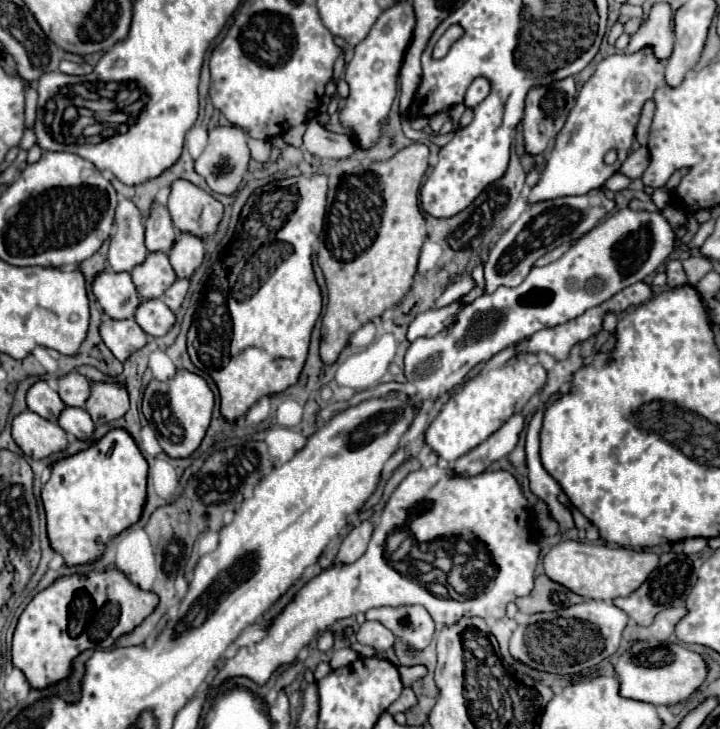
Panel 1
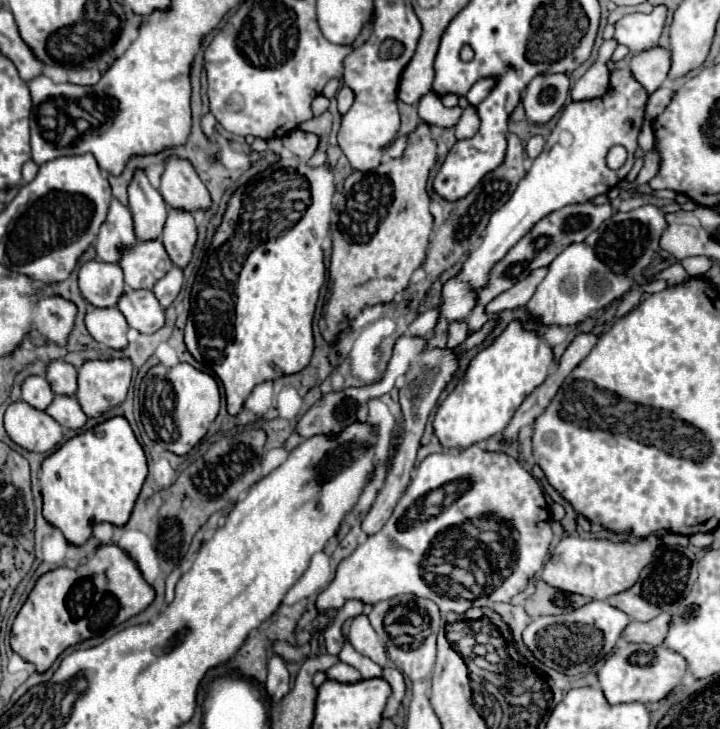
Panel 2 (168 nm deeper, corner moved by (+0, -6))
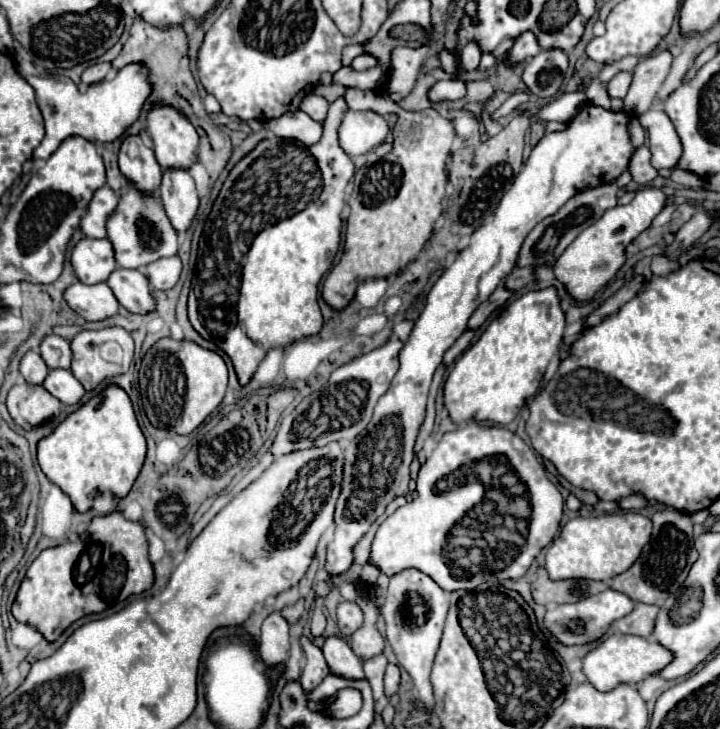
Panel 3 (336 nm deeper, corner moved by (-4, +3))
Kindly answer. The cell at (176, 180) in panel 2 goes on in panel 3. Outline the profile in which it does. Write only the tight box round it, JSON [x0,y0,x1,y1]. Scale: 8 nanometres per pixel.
[147,104,199,168]

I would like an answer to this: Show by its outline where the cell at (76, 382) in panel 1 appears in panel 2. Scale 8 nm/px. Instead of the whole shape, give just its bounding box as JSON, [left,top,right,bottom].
[45,361,77,397]

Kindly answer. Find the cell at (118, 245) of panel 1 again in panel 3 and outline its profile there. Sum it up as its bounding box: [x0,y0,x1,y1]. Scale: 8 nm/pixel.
[79,186,117,238]

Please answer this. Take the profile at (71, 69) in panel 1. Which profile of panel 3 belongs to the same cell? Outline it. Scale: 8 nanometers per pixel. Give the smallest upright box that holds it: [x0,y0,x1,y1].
[81,62,111,84]

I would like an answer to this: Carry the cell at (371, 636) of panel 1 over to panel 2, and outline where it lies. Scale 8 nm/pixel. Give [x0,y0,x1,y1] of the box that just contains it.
[349,615,387,665]

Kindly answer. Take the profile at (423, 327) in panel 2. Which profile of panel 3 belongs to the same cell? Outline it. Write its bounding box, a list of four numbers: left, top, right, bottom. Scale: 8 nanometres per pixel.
[393,320,413,342]

